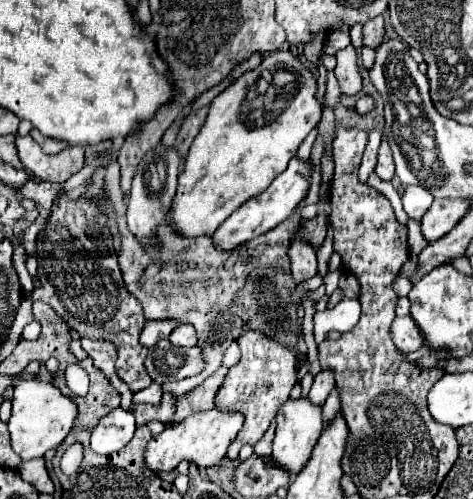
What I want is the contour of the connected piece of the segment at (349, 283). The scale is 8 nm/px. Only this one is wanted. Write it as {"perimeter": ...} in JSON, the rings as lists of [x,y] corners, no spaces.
{"perimeter":[[[348,272],[346,278],[340,278],[340,288],[344,290],[346,298],[360,298],[360,282],[358,282],[356,274]]]}

